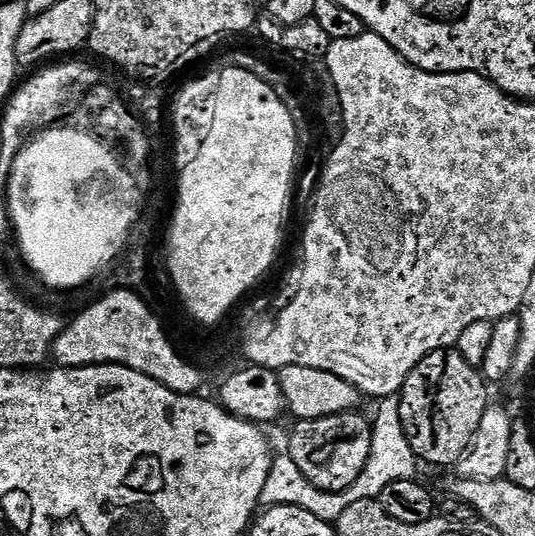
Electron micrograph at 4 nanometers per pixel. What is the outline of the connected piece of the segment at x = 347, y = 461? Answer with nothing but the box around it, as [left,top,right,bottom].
[286,412,373,493]

